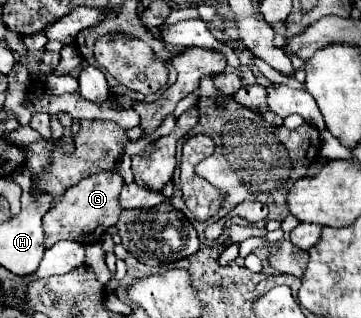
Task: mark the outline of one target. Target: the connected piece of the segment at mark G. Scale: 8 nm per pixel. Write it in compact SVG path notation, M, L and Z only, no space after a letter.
M101 171L83 179L79 185L67 189L59 201L51 205L51 209L43 215L43 231L45 231L45 247L55 245L61 239L79 241L83 245L97 243L107 227L115 225L115 217L119 217L119 193L123 187L121 175L113 171Z

